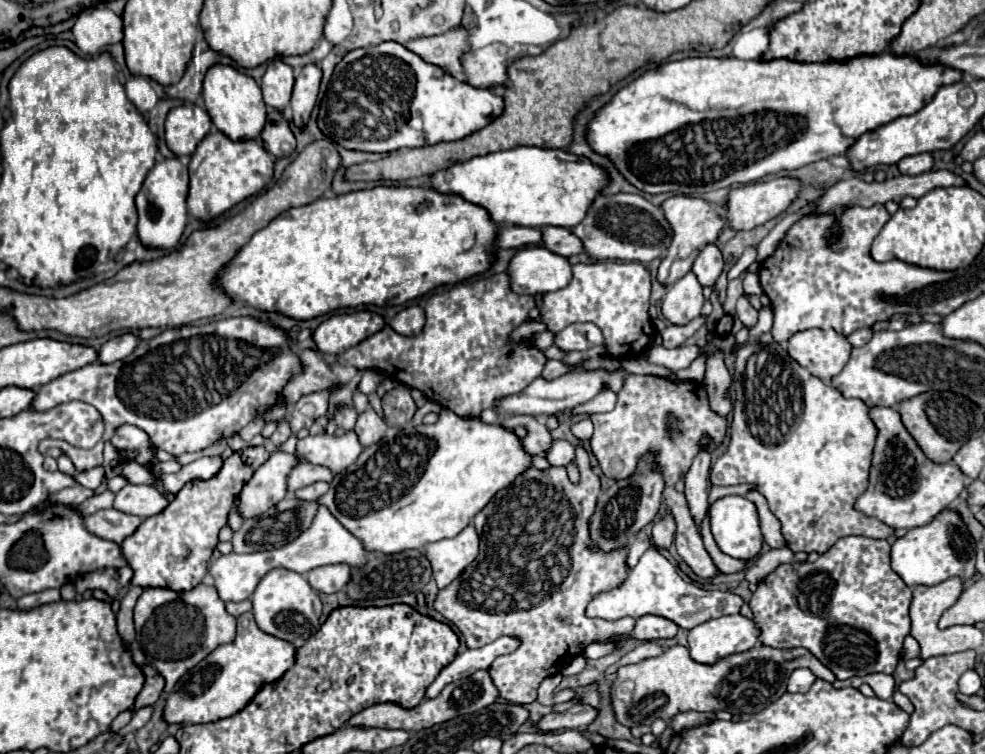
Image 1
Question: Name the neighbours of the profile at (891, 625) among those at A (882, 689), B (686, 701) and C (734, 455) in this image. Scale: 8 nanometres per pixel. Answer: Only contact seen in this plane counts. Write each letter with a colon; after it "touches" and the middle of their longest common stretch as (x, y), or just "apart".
A: touches (864, 675)
B: touches (807, 651)
C: touches (850, 535)

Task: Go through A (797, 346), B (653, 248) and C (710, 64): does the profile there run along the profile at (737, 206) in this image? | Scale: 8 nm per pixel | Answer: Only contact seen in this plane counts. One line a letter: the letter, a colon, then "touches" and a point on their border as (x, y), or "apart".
A: apart
B: apart
C: touches (756, 181)

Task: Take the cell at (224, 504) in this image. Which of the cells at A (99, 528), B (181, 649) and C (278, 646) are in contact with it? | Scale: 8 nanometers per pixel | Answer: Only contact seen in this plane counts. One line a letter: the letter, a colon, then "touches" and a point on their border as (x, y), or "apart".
A: touches (133, 532)
B: touches (172, 589)
C: apart

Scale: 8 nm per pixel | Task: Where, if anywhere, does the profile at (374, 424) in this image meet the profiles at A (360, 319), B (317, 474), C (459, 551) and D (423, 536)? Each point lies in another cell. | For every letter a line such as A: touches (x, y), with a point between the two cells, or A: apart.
A: apart
B: apart
C: apart
D: touches (374, 443)

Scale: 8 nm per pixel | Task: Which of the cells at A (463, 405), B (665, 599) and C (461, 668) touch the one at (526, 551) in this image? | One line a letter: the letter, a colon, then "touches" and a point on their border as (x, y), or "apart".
A: apart
B: touches (594, 597)
C: touches (501, 654)

